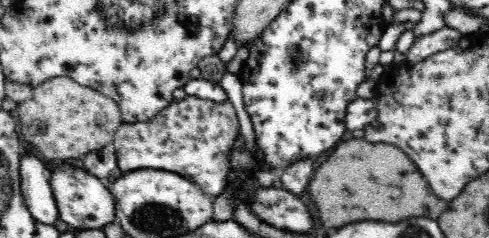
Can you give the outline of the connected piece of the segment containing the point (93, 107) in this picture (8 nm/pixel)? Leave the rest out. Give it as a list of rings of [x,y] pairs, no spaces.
[[[60,76],[32,88],[33,96],[22,102],[20,115],[40,115],[40,117],[18,117],[22,137],[32,143],[47,164],[60,163],[66,159],[78,159],[94,149],[100,149],[112,139],[123,125],[121,109],[116,100],[80,85],[72,78]]]

